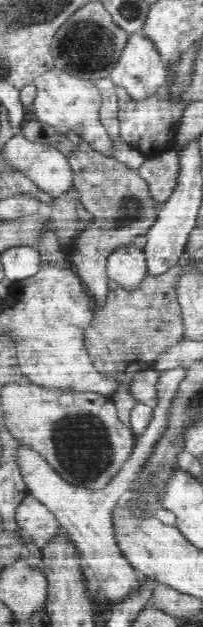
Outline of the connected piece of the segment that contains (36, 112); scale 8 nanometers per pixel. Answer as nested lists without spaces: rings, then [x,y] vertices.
[[[54,67],[37,76],[33,83],[36,85],[36,98],[33,100],[33,111],[30,117],[53,126],[54,130],[65,136],[70,134],[71,130],[76,134],[80,133],[98,152],[113,156],[112,139],[108,136],[99,117],[101,94],[93,81],[82,80]]]

